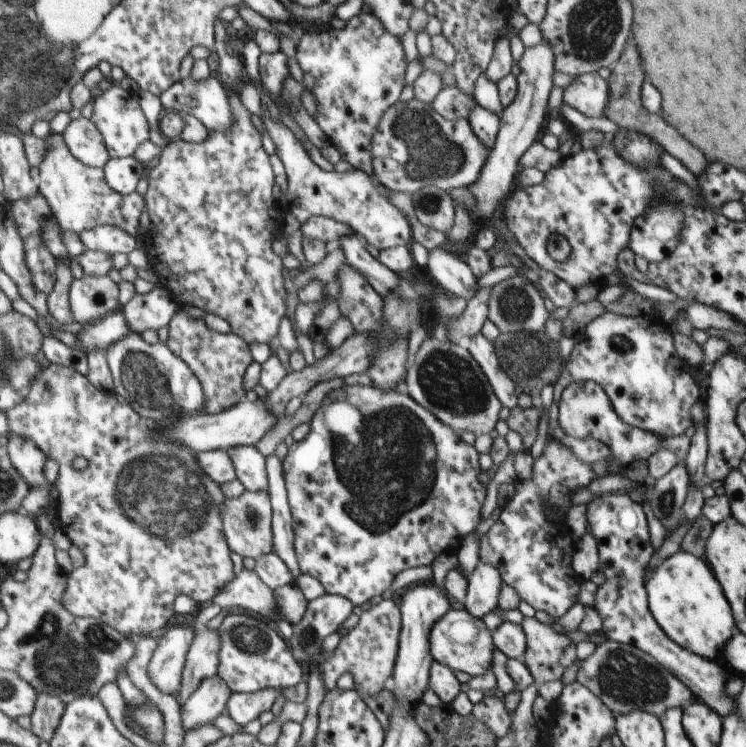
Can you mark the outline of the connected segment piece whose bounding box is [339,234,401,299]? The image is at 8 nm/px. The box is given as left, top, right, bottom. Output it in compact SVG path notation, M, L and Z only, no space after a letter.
M352 234L339 242L344 250L345 264L360 271L383 299L401 284L401 278L387 269L370 252L366 242Z

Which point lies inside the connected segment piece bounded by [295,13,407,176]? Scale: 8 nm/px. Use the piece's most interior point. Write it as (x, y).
(356, 73)

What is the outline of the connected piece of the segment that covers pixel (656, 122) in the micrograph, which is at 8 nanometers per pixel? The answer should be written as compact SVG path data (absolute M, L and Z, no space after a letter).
M630 42L630 44L626 44L624 54L620 56L618 62L616 62L611 69L610 77L607 78L609 101L604 109L603 116L608 118L608 120L612 120L619 128L637 130L638 132L650 136L650 138L653 138L657 143L660 143L668 154L680 160L695 177L701 177L709 165L708 160L704 158L704 154L702 154L698 148L694 148L694 146L692 146L688 140L684 140L672 126L668 126L662 116L650 114L643 107L642 99L640 98L642 82L644 82L642 60L640 60L640 54L638 54L636 44Z

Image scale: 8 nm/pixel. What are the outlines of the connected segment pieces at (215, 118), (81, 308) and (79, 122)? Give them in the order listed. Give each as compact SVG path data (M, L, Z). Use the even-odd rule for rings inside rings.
M190 75L175 82L159 97L165 112L194 115L209 131L228 131L231 125L231 109L229 108L228 89L221 80L208 76L205 79L195 79Z
M109 275L90 276L74 279L69 290L69 305L73 320L92 324L108 313L118 311L118 284Z
M72 119L63 135L70 152L86 166L103 169L109 161L109 150L101 131L90 119Z

